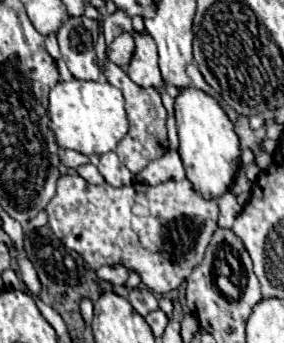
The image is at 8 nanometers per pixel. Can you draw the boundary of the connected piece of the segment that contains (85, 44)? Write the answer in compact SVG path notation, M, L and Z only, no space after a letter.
M70 17L58 29L60 53L70 73L80 81L98 81L100 67L94 51L98 25L86 17Z

